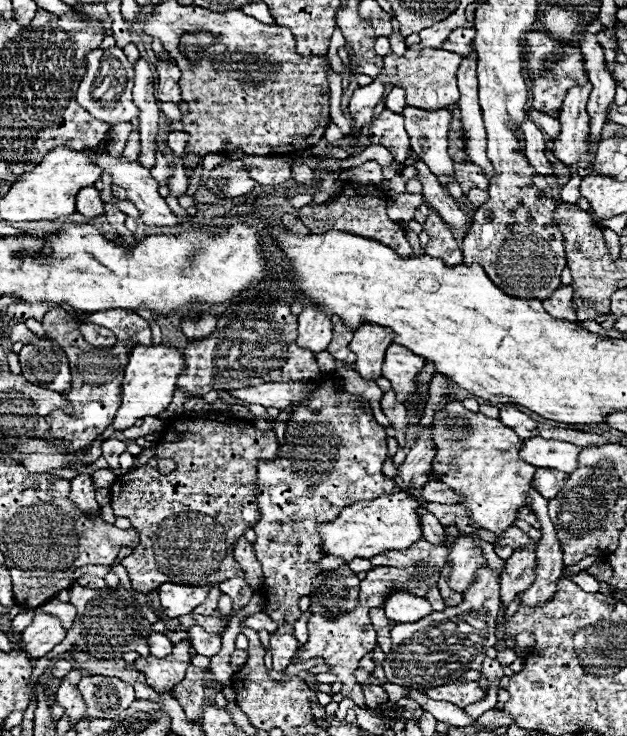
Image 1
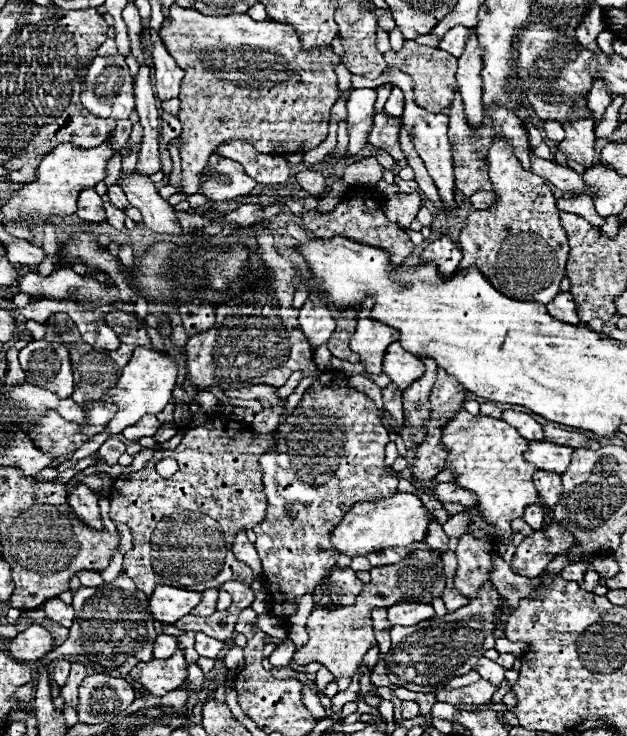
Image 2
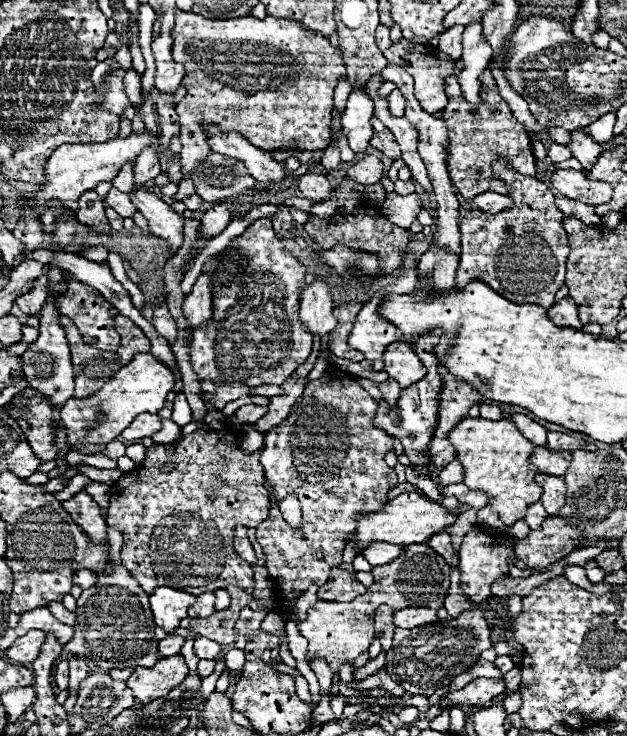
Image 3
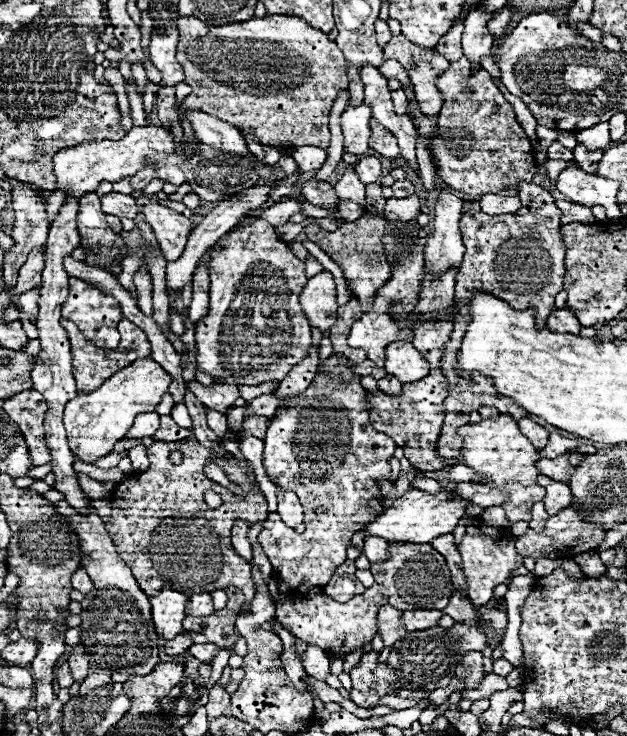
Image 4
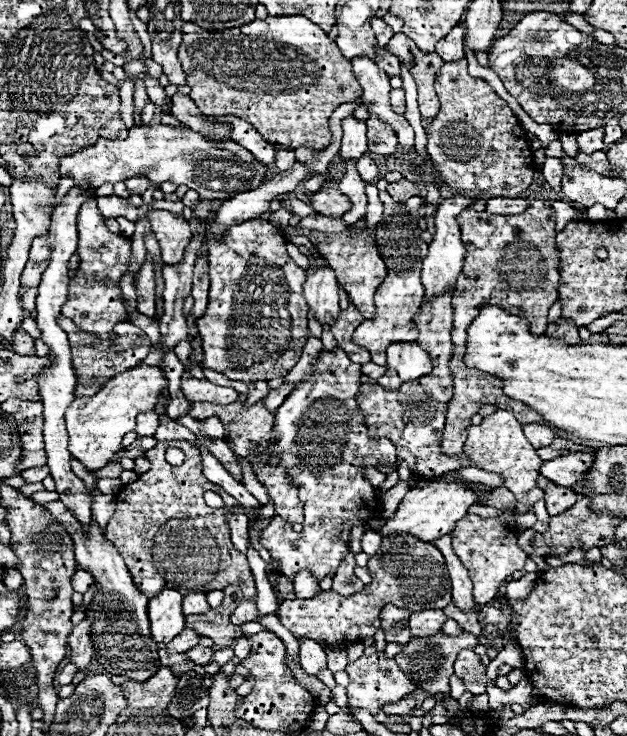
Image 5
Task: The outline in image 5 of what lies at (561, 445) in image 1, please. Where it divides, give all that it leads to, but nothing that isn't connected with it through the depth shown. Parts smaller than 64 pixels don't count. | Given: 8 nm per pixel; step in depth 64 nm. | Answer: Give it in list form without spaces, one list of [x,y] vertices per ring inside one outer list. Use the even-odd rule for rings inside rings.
[[[570,452],[564,456],[558,456],[554,460],[546,460],[540,468],[540,474],[552,480],[554,484],[572,488],[576,480],[580,480],[582,472],[586,472],[592,466],[594,456],[586,452]]]

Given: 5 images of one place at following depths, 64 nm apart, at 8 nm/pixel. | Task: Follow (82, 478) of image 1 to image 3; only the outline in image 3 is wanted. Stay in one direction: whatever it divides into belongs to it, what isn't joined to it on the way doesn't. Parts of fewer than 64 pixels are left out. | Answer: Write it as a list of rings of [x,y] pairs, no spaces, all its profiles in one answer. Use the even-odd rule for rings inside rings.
[[[86,490],[74,494],[70,500],[62,502],[62,506],[72,514],[76,524],[80,524],[80,528],[92,536],[92,540],[106,540],[106,522],[100,514],[98,504]]]

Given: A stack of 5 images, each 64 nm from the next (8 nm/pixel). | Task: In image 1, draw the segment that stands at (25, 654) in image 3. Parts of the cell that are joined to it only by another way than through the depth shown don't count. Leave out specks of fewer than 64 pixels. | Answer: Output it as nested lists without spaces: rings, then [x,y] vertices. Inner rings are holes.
[[[40,606],[34,610],[34,622],[22,632],[20,642],[24,644],[24,652],[28,658],[42,658],[46,656],[56,644],[60,644],[66,636],[66,628],[62,622],[46,614]]]

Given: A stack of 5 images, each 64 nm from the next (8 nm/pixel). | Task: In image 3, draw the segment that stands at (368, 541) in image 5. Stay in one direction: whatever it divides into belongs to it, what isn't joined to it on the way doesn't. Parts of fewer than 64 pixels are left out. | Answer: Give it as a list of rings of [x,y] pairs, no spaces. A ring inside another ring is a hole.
[[[372,544],[372,548],[368,548],[368,552],[364,552],[366,560],[372,566],[388,564],[388,562],[396,560],[400,554],[402,554],[402,548],[396,548],[396,544]]]

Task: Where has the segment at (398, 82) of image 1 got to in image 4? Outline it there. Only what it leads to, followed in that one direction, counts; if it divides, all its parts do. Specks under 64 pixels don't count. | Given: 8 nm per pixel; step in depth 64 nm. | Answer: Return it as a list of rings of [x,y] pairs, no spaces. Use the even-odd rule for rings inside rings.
[[[402,34],[384,46],[384,56],[396,58],[410,74],[422,112],[426,116],[438,114],[442,108],[442,94],[436,88],[436,80],[442,72],[446,72],[450,62],[442,58],[434,48],[420,48]]]

